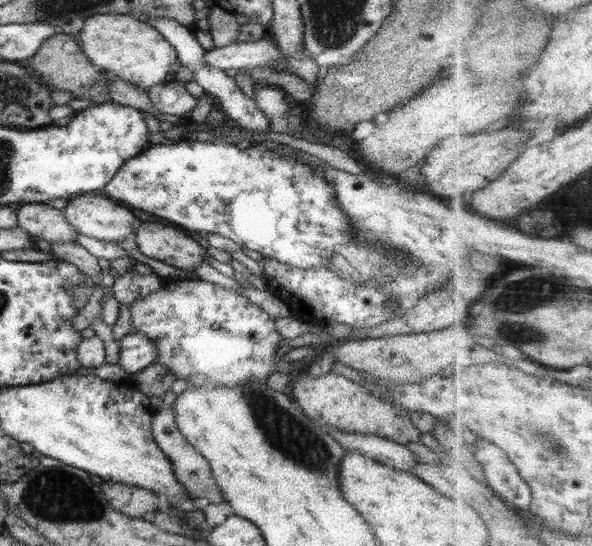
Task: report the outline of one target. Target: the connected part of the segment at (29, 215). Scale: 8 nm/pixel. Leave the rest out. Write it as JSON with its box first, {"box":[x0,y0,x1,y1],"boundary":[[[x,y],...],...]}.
{"box":[17,203,78,244],"boundary":[[[47,203],[17,204],[18,226],[35,240],[43,239],[50,244],[77,243],[78,230],[65,218],[62,209]]]}

